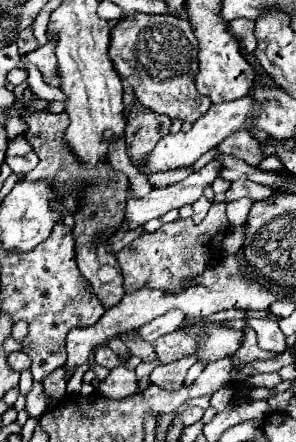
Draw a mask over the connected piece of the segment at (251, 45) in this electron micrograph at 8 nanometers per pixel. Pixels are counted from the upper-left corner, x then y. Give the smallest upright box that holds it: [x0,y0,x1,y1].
[228,18,256,52]

